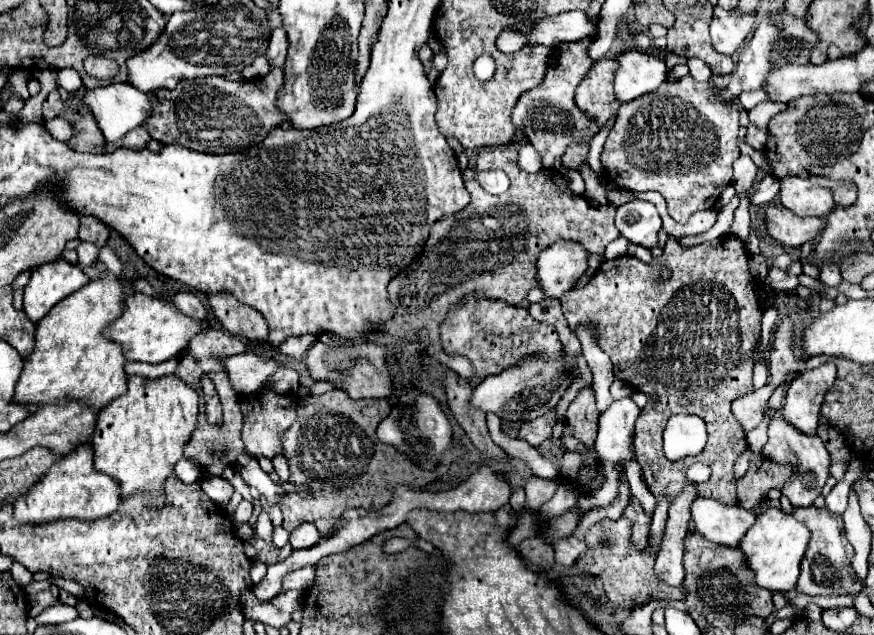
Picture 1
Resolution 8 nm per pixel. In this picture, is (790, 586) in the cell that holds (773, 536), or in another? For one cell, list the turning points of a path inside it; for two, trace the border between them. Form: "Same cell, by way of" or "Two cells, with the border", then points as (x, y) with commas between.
Same cell, by way of (778, 555)

